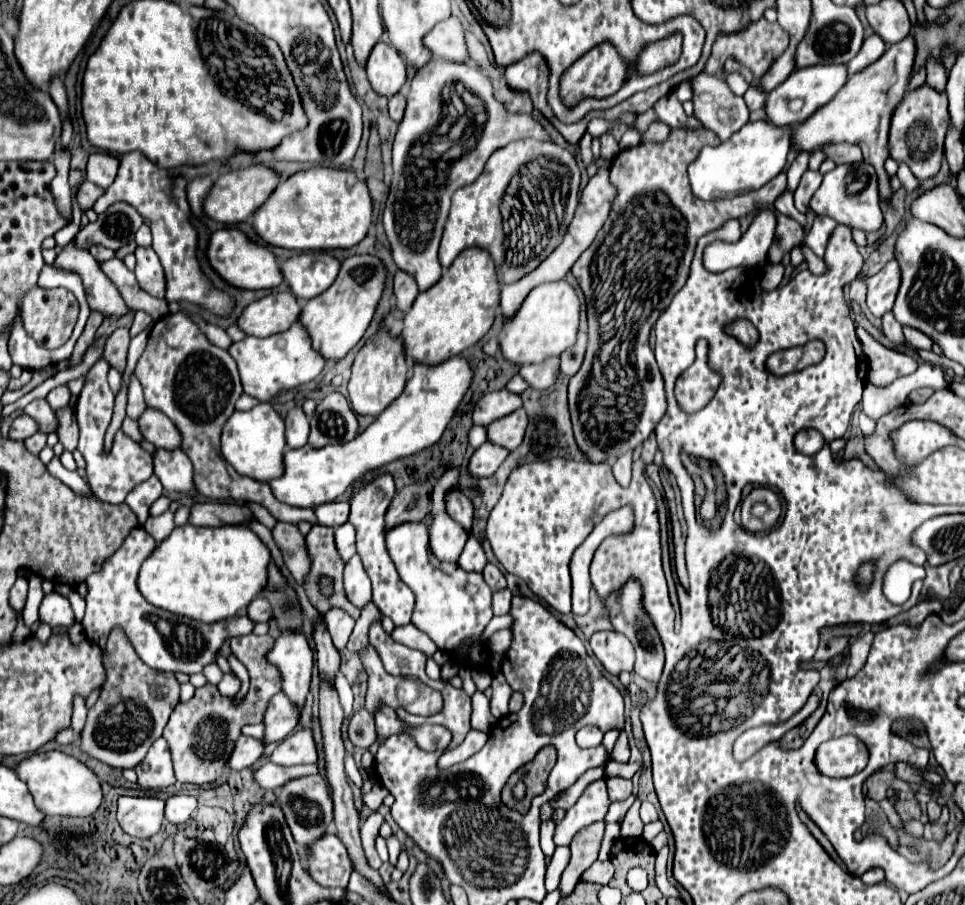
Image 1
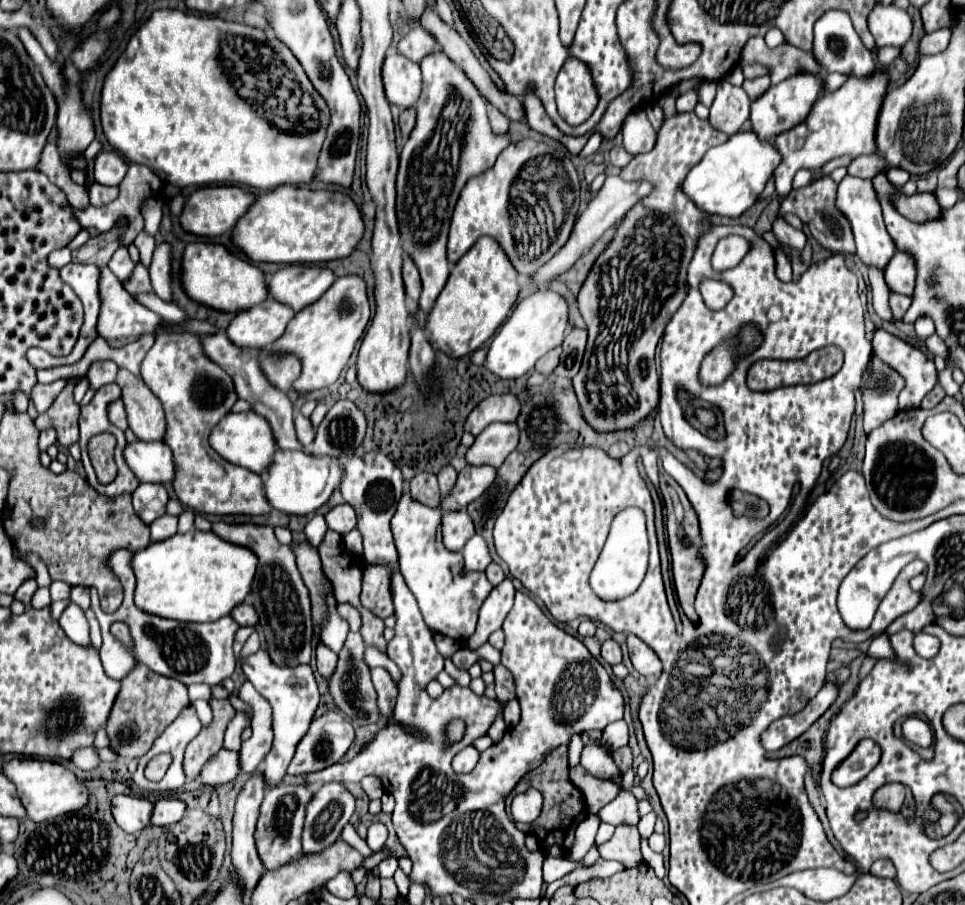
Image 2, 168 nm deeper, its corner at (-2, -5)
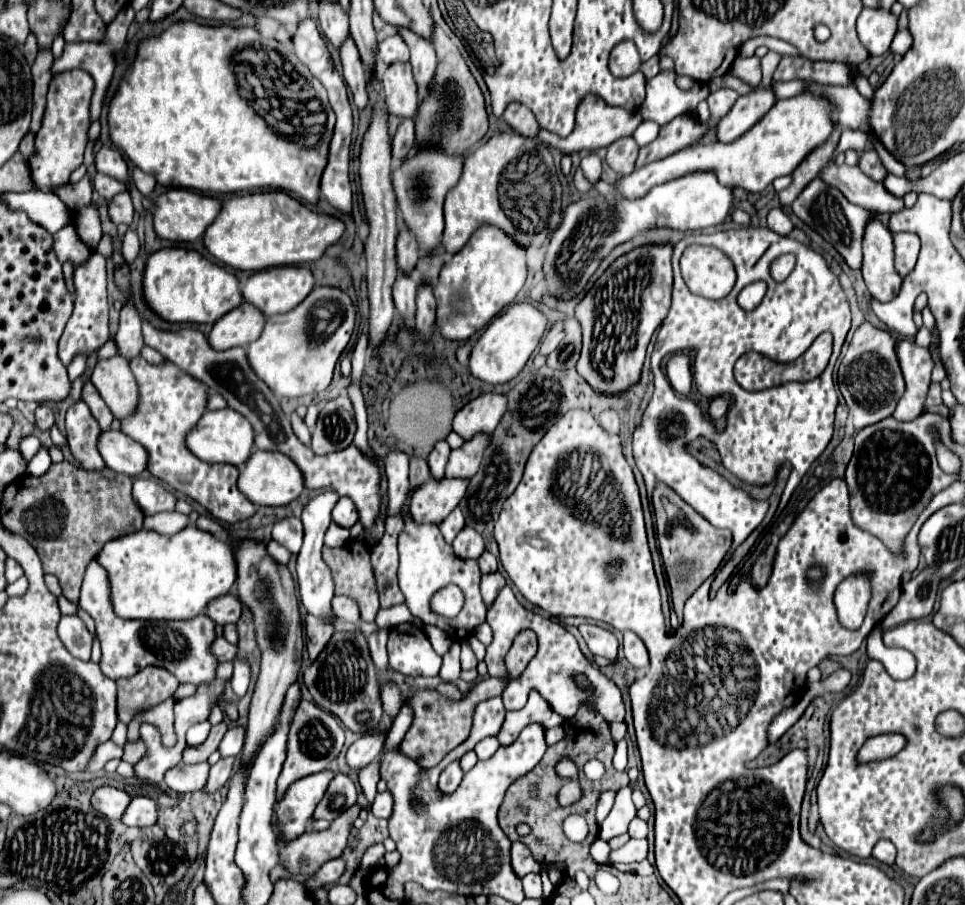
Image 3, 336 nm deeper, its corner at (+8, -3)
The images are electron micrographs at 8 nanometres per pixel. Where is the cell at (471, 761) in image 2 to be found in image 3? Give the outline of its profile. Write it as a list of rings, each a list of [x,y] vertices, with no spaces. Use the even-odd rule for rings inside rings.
[[[453,761],[453,763],[449,763],[449,765],[443,769],[441,779],[439,779],[439,789],[441,789],[441,791],[453,791],[453,789],[459,787],[461,779],[463,779],[463,769],[461,769],[459,761]]]

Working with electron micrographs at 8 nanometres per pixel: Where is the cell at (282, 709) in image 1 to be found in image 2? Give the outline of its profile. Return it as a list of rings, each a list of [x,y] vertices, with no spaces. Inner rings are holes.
[[[249,681],[239,689],[239,695],[243,701],[251,703],[255,711],[253,735],[239,749],[239,769],[241,773],[253,773],[265,759],[267,749],[271,749],[271,707],[267,705],[267,699],[255,693],[255,687]]]

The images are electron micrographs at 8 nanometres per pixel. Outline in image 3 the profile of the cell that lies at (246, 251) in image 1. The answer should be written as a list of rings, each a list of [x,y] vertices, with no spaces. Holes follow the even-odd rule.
[[[165,247],[151,253],[145,267],[143,291],[149,307],[171,323],[215,323],[243,303],[239,281],[233,273],[211,263],[195,249],[181,247]]]

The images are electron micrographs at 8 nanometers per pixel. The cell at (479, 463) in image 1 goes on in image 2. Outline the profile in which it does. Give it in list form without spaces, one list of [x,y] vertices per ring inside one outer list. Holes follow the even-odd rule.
[[[481,465],[481,467],[465,467],[459,471],[455,487],[441,499],[443,511],[459,511],[475,501],[483,491],[489,489],[491,481],[495,479],[495,469]]]

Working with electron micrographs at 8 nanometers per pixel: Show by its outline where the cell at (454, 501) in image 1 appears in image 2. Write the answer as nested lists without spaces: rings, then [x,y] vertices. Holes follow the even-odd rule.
[[[445,465],[441,471],[439,471],[439,489],[441,489],[441,495],[447,495],[447,491],[453,489],[455,481],[457,481],[457,471],[451,467],[451,465]]]

